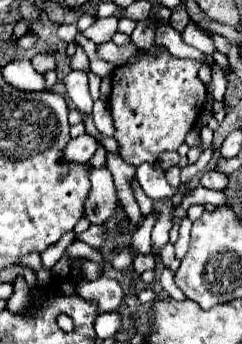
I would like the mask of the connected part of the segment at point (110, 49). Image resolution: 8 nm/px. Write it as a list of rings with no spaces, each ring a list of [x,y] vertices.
[[[107,41],[107,43],[101,43],[97,45],[97,55],[103,59],[103,61],[109,61],[113,65],[123,65],[129,57],[133,57],[137,53],[135,45],[127,45],[127,47],[117,47],[113,41]]]

